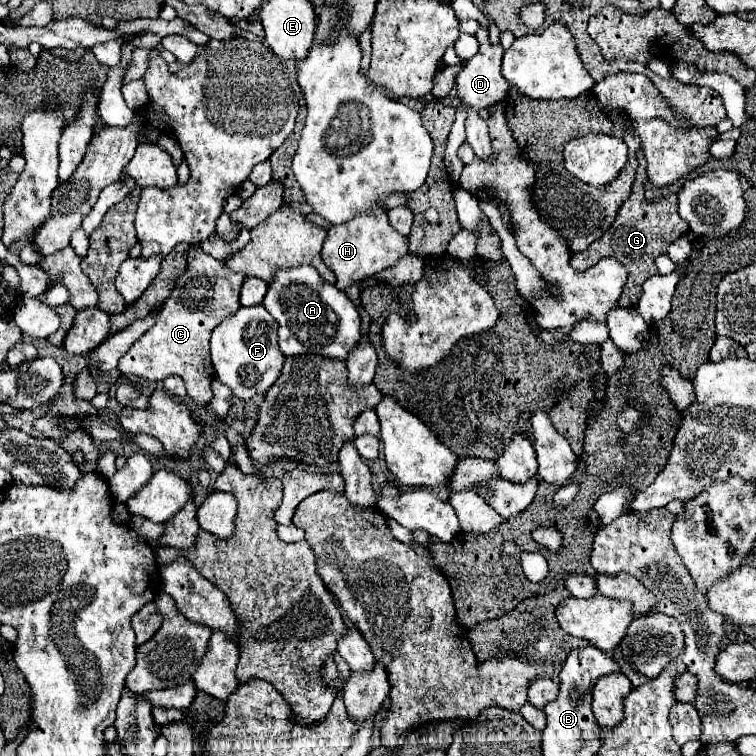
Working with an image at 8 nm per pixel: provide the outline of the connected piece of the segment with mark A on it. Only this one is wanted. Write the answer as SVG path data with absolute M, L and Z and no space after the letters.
M302 265L302 267L278 267L278 271L274 273L274 281L268 283L268 293L264 297L264 307L268 309L268 313L278 321L280 329L278 329L278 343L280 343L280 351L284 353L284 357L292 357L292 355L304 355L304 353L314 353L314 355L324 355L324 357L336 357L336 359L346 359L348 353L358 345L360 341L360 317L358 311L354 307L354 303L348 299L348 295L340 289L336 289L336 285L326 283L318 271L310 265Z

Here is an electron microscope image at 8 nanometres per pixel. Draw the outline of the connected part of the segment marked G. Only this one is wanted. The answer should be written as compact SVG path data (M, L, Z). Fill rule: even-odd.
M638 149L636 153L638 157L638 171L636 171L636 181L632 187L632 195L622 203L616 221L612 223L612 227L608 229L608 233L604 233L598 241L594 241L586 251L574 253L570 259L570 265L578 271L586 271L590 269L600 257L614 257L618 259L626 269L628 269L628 281L624 285L624 293L620 299L622 307L636 307L638 299L642 297L642 285L650 275L656 275L656 265L654 259L658 255L664 255L668 245L672 241L676 241L682 233L688 231L688 225L684 223L684 219L680 219L678 211L676 211L676 195L666 195L660 201L648 201L644 197L644 185L648 183L646 177L646 159L644 153Z

